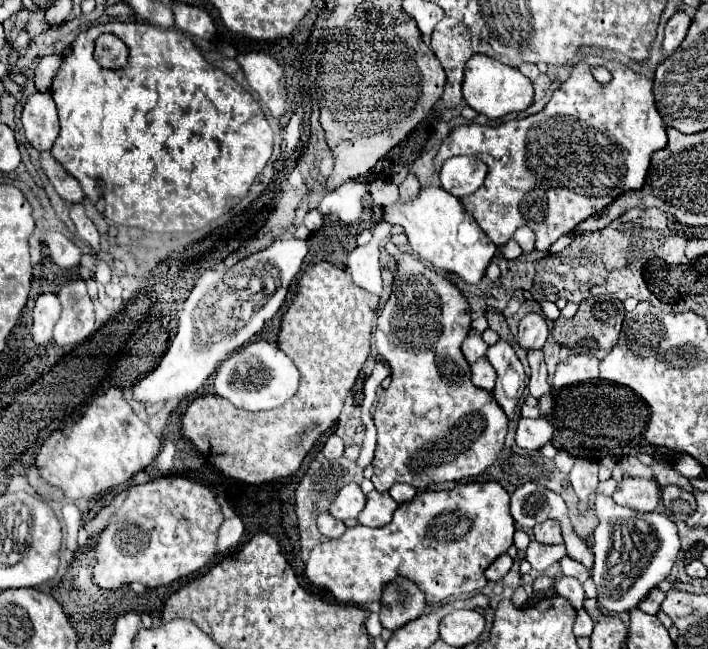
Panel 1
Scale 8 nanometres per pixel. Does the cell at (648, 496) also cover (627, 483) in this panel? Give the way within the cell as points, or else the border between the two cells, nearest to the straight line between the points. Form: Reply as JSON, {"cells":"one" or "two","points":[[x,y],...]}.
{"cells":"one","points":[[636,491]]}

